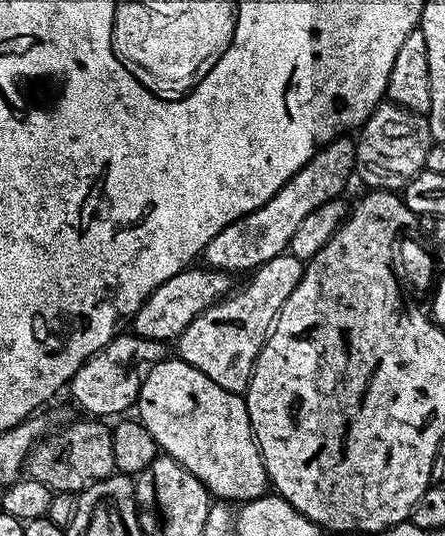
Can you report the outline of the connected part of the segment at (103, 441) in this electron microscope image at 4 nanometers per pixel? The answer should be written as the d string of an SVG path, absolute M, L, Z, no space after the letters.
M101 420L73 422L62 430L54 429L34 446L27 463L28 477L47 484L54 492L80 492L91 484L110 478L117 470L115 451L111 444L112 429Z

